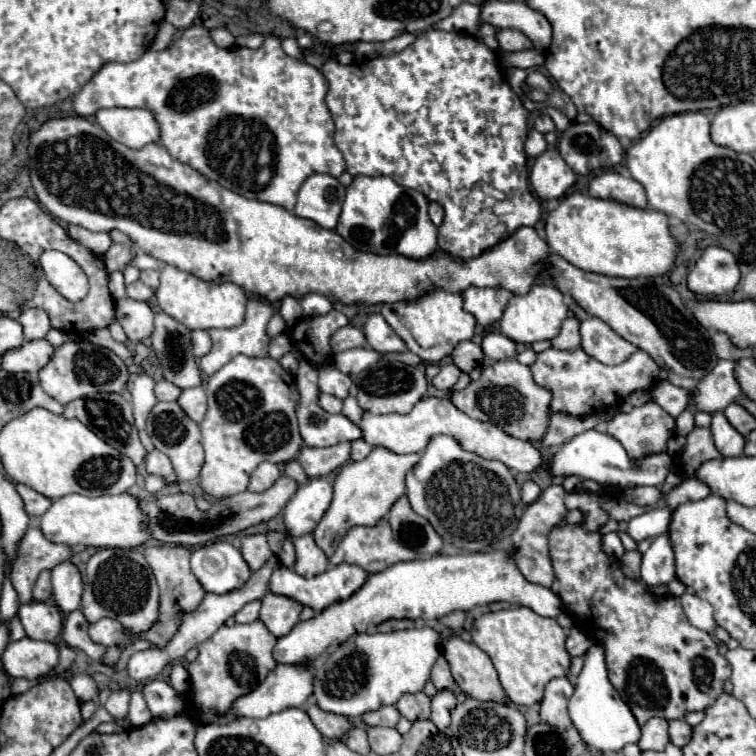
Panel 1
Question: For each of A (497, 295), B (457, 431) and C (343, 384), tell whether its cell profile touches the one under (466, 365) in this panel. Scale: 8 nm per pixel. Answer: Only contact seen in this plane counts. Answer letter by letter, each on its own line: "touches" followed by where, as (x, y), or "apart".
A: apart
B: apart
C: apart

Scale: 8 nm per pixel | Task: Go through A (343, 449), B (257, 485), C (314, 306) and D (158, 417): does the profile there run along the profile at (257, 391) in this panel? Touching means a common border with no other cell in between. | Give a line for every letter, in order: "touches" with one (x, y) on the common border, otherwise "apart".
A: touches (299, 452)
B: touches (258, 466)
C: apart
D: touches (202, 447)

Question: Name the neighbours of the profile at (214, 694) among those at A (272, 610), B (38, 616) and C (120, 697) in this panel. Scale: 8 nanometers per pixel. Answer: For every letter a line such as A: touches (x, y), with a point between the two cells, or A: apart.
A: touches (267, 627)
B: apart
C: apart

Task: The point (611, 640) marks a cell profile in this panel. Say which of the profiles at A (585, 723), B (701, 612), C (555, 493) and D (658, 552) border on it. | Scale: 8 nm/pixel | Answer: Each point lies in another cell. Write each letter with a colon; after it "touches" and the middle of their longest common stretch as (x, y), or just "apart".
A: touches (614, 686)
B: touches (690, 622)
C: touches (549, 556)
D: touches (643, 585)

